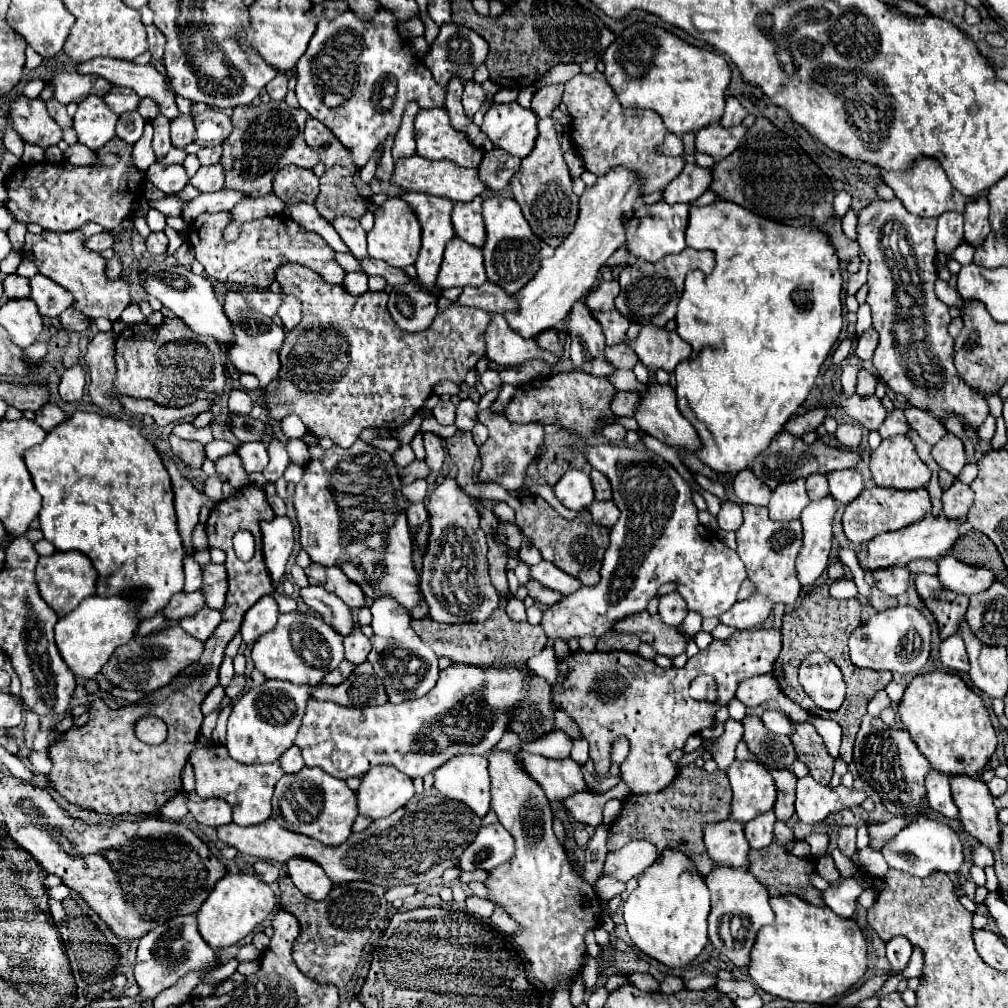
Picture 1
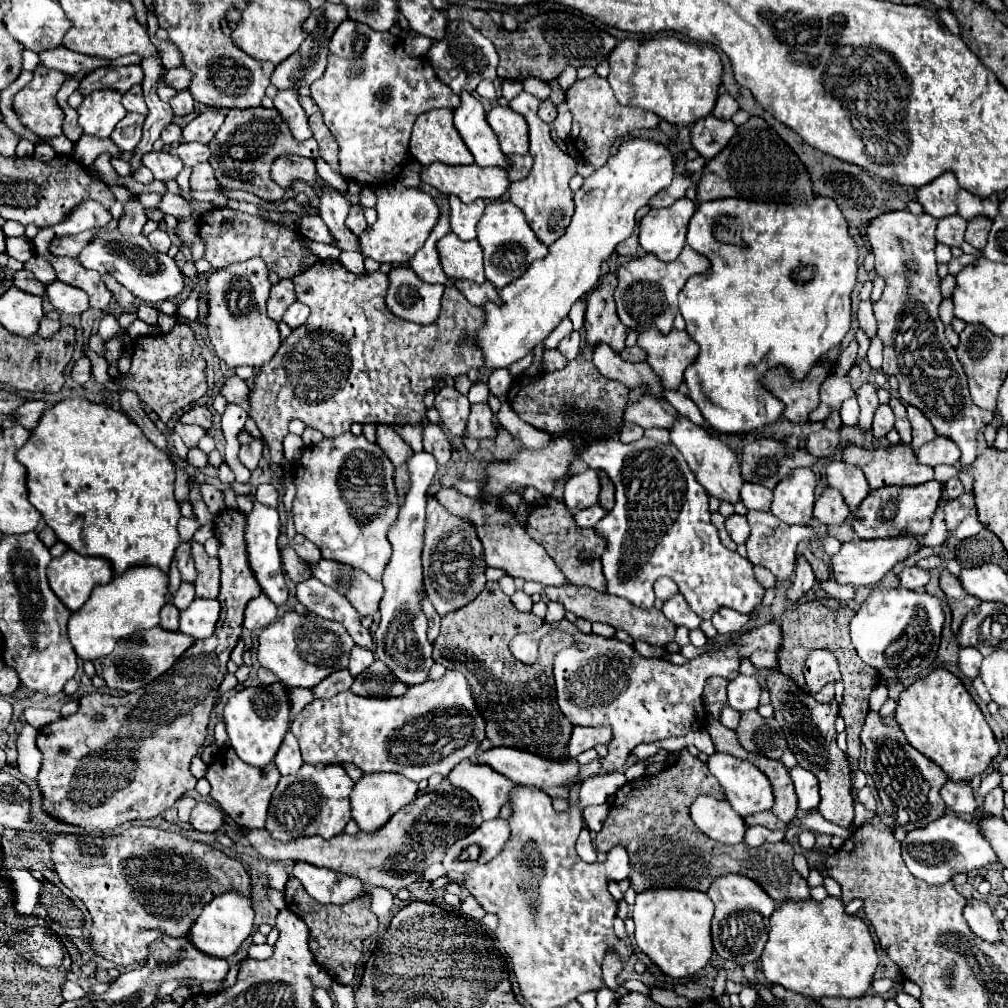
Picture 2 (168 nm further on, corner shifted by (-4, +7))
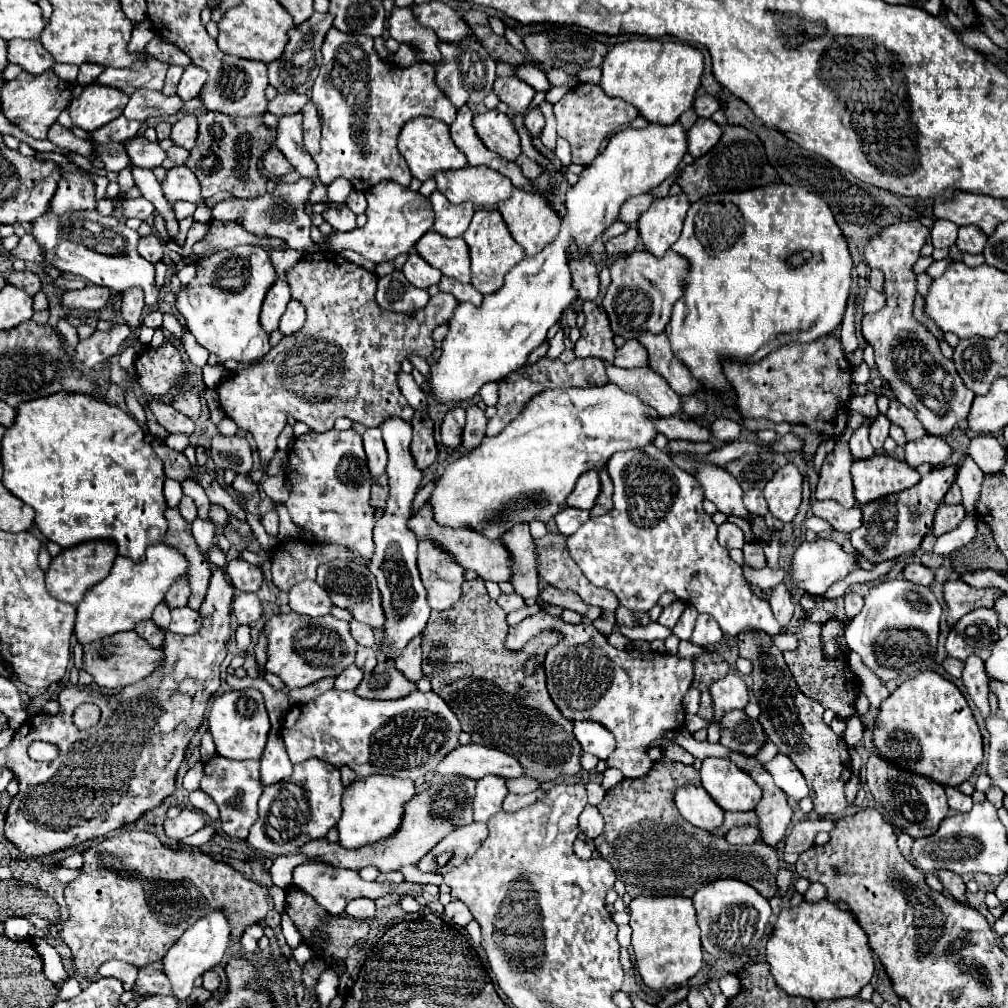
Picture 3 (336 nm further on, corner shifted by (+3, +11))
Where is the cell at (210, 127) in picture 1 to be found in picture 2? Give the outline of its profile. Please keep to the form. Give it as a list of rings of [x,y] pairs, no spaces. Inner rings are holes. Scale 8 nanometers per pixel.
[[[207,110],[207,112],[199,114],[197,118],[193,118],[183,128],[183,140],[185,142],[201,142],[201,144],[207,144],[215,136],[215,132],[223,124],[223,120],[225,120],[225,114],[223,112]]]

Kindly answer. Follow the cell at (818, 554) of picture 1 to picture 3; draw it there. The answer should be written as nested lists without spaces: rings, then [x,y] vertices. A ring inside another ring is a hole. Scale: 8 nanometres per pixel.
[[[778,584],[778,586],[772,588],[768,602],[772,606],[776,620],[782,626],[782,632],[786,632],[786,626],[790,624],[792,614],[794,614],[794,594],[790,592],[790,588],[786,584]]]

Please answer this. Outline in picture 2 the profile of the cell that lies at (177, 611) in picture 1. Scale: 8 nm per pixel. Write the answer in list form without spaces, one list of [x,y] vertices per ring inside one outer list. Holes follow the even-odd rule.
[[[167,604],[165,608],[161,608],[161,622],[159,622],[159,626],[163,630],[171,630],[171,632],[177,630],[179,628],[179,614],[181,612],[177,612],[177,608]]]

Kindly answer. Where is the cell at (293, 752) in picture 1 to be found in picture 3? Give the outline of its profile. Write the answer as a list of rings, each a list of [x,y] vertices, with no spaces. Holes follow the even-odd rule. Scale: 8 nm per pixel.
[[[272,728],[268,734],[268,744],[266,744],[262,760],[260,760],[262,784],[274,784],[274,782],[286,780],[290,774],[292,774],[292,762],[286,756],[282,736],[278,730]]]

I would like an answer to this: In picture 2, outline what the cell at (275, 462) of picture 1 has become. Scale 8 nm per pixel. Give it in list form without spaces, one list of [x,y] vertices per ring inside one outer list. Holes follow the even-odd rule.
[[[317,260],[317,264],[313,264],[309,270],[297,274],[293,278],[293,284],[295,284],[295,292],[297,292],[297,300],[307,304],[311,308],[311,316],[307,320],[305,326],[297,328],[291,332],[289,338],[283,340],[281,348],[277,350],[277,354],[271,358],[269,364],[265,364],[259,374],[255,376],[253,380],[253,388],[249,390],[249,418],[255,420],[255,424],[259,426],[261,434],[263,434],[263,442],[269,446],[269,452],[271,452],[271,460],[273,462],[279,462],[283,458],[283,438],[287,436],[289,432],[289,422],[291,420],[303,420],[307,426],[313,426],[315,430],[319,430],[325,438],[335,438],[343,432],[347,432],[351,428],[353,422],[359,422],[359,424],[367,424],[367,422],[373,422],[373,424],[397,424],[397,426],[403,426],[403,424],[423,424],[425,422],[425,404],[423,404],[423,394],[435,386],[435,380],[441,378],[441,376],[457,376],[457,374],[467,374],[471,368],[481,368],[483,366],[483,360],[481,360],[481,350],[477,350],[477,346],[473,344],[473,334],[481,328],[481,324],[485,322],[485,312],[481,306],[473,306],[465,300],[465,296],[461,296],[461,292],[457,292],[457,288],[445,288],[445,294],[443,294],[443,300],[441,300],[441,312],[437,316],[437,320],[433,324],[427,324],[427,326],[421,326],[421,324],[415,324],[415,322],[407,322],[407,320],[401,320],[397,316],[393,316],[385,304],[385,292],[389,288],[387,284],[387,274],[383,272],[373,272],[373,274],[351,274],[349,270],[343,268],[343,264],[339,260]]]

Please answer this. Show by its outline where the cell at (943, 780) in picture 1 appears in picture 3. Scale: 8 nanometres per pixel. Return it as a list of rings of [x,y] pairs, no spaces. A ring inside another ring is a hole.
[[[946,788],[946,796],[948,796],[948,806],[956,812],[970,812],[970,808],[974,806],[972,796],[962,794],[958,788]]]

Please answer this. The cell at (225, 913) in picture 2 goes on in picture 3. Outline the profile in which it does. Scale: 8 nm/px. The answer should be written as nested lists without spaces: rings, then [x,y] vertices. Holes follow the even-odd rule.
[[[212,910],[210,914],[202,916],[194,926],[190,926],[164,956],[164,972],[172,982],[174,996],[178,1000],[190,998],[194,980],[202,976],[206,970],[220,964],[228,946],[230,946],[230,922],[222,910]]]

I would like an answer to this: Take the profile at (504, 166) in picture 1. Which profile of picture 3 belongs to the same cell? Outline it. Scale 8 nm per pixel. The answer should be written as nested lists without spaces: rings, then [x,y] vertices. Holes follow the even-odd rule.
[[[520,154],[518,156],[518,160],[516,160],[516,164],[522,168],[522,172],[526,174],[526,178],[538,178],[540,174],[542,174],[542,168],[534,162],[534,160],[530,160],[530,158],[526,158],[524,154]]]

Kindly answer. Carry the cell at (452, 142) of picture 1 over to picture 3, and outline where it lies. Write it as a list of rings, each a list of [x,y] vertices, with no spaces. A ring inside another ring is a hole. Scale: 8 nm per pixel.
[[[420,116],[418,120],[408,120],[398,136],[398,150],[406,158],[412,176],[422,182],[432,178],[434,172],[438,170],[458,170],[468,164],[466,156],[452,142],[448,126],[442,124],[442,120],[434,120],[432,116],[424,116],[424,118]]]

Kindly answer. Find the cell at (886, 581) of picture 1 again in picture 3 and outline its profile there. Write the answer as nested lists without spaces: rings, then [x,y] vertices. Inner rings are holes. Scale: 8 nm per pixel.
[[[910,562],[910,564],[904,566],[904,580],[910,580],[910,582],[922,584],[922,586],[930,586],[932,580],[934,580],[934,570],[930,570],[922,564]]]

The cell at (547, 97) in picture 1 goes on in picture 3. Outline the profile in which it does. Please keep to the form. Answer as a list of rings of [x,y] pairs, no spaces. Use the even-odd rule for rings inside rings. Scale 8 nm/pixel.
[[[540,106],[532,108],[532,110],[526,114],[524,124],[526,124],[526,128],[530,130],[532,136],[540,136],[540,132],[542,132],[542,128],[544,128],[544,114],[540,112]]]

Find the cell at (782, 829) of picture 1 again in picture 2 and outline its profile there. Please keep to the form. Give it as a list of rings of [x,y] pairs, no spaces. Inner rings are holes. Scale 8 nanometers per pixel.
[[[767,810],[767,812],[759,812],[759,814],[753,814],[753,816],[747,816],[747,818],[743,818],[745,820],[745,824],[747,826],[765,826],[765,828],[769,828],[769,830],[783,830],[787,824],[781,824],[775,816],[773,816],[773,812],[771,810]]]

